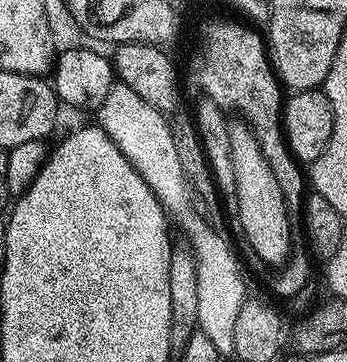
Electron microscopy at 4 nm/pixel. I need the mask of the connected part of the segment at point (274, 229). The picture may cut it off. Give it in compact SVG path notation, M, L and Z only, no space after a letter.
M236 130L232 134L233 168L236 177L237 213L234 218L243 230L242 242L251 246L251 251L263 263L279 269L288 262L291 256L291 237L289 213L285 197L281 193L281 185L277 185L277 177L273 177L273 169L269 169L269 161L259 149L250 130Z

